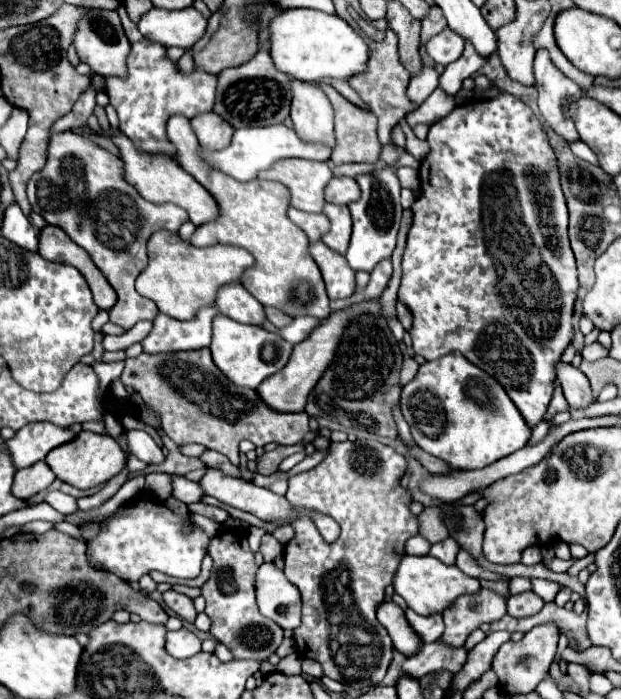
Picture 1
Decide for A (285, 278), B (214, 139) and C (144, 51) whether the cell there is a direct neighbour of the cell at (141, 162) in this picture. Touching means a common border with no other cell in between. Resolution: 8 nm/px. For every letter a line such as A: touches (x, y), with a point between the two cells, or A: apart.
A: touches (206, 190)
B: apart
C: touches (127, 137)

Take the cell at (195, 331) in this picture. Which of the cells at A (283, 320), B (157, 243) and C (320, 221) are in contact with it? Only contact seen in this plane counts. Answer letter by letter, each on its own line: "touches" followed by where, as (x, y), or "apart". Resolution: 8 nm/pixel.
A: apart
B: touches (186, 320)
C: apart

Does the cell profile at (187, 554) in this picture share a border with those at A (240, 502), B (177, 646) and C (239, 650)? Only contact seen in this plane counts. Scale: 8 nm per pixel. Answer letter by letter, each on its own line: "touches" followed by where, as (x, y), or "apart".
A: apart
B: apart
C: touches (207, 546)

